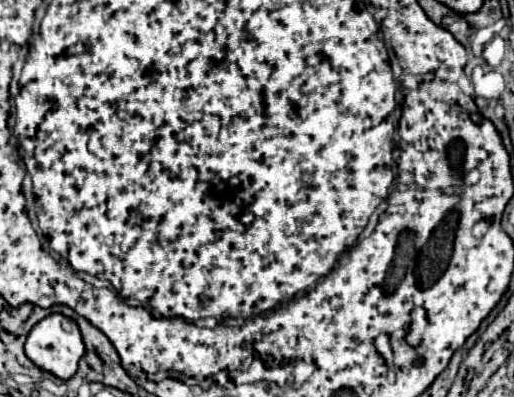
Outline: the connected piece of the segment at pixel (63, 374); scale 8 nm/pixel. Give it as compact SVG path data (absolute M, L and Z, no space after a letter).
M51 313L45 319L41 319L37 325L33 325L25 341L25 355L33 363L37 363L37 367L57 375L59 379L71 379L75 375L77 363L83 357L83 353L85 353L85 345L77 323L61 313Z

